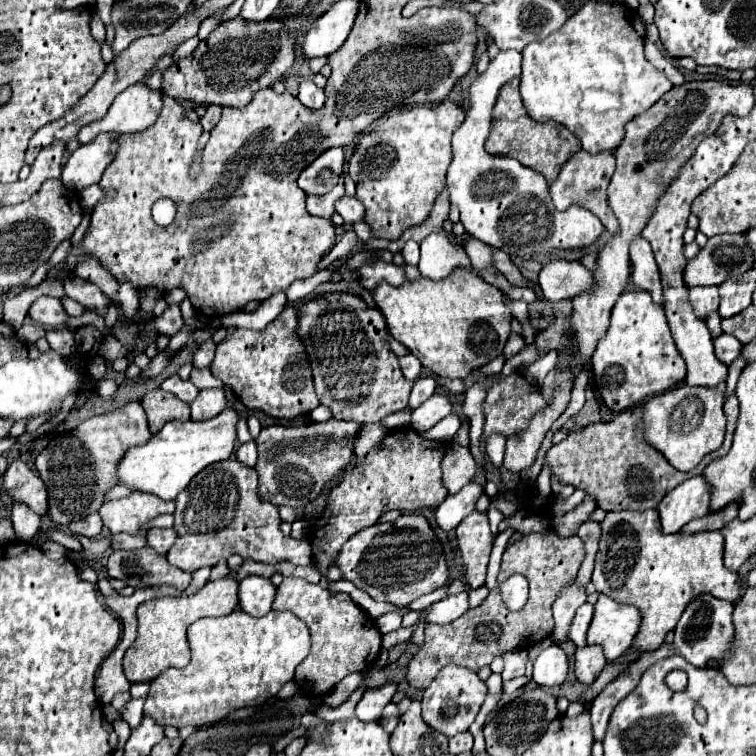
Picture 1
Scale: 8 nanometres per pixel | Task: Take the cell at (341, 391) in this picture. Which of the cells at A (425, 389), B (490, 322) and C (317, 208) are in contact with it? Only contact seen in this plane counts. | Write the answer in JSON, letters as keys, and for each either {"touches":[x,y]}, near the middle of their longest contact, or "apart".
{"A":{"touches":[409,393]},"B":{"touches":[385,320]},"C":"apart"}

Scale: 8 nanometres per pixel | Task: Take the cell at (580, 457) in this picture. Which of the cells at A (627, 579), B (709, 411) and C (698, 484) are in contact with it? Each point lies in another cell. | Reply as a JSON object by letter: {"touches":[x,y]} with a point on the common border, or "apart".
{"A":{"touches":[632,510]},"B":{"touches":[661,451]},"C":{"touches":[675,487]}}

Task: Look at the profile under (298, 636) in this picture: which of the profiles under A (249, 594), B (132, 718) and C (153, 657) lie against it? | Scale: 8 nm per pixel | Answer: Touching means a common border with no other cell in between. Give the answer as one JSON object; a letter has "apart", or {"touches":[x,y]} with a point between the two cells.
{"A":{"touches":[253,615]},"B":{"touches":[143,706]},"C":{"touches":[189,643]}}

